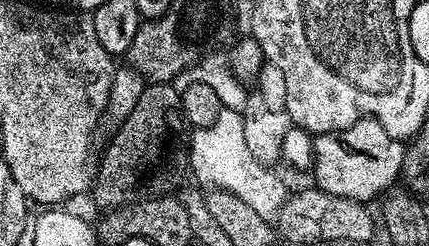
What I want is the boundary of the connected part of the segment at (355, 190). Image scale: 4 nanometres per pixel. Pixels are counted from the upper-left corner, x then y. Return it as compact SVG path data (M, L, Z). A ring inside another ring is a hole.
M369 118L357 120L339 132L314 136L313 183L321 192L336 194L336 198L377 201L399 179L405 153L403 141L394 140L380 122Z

